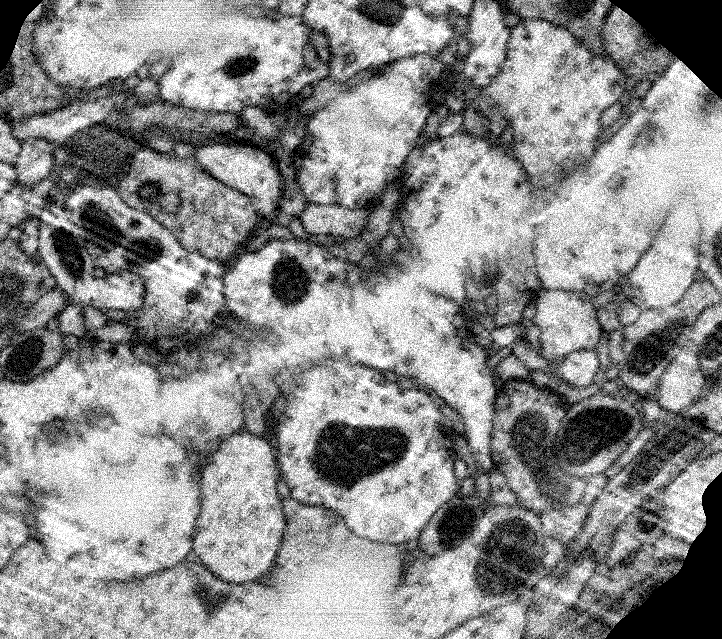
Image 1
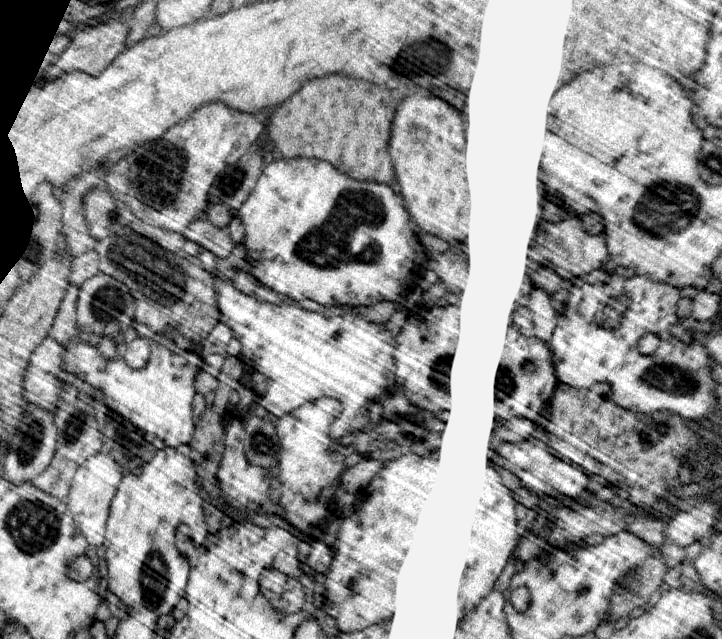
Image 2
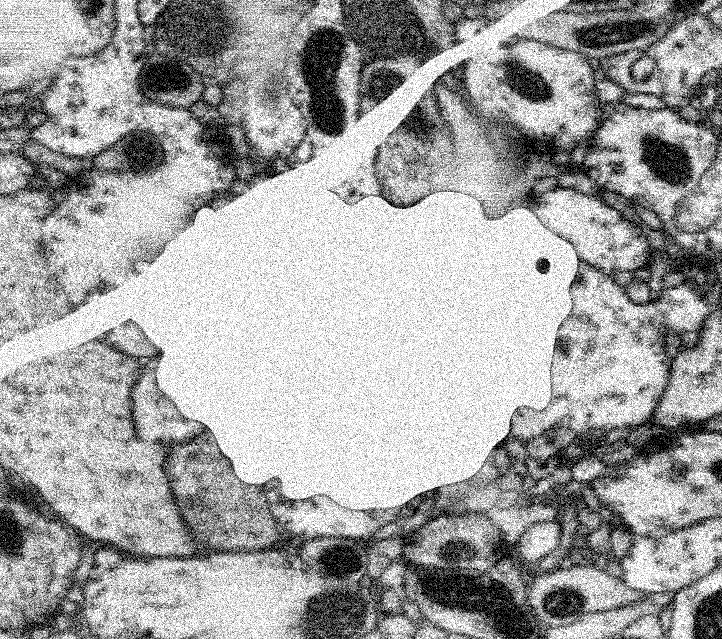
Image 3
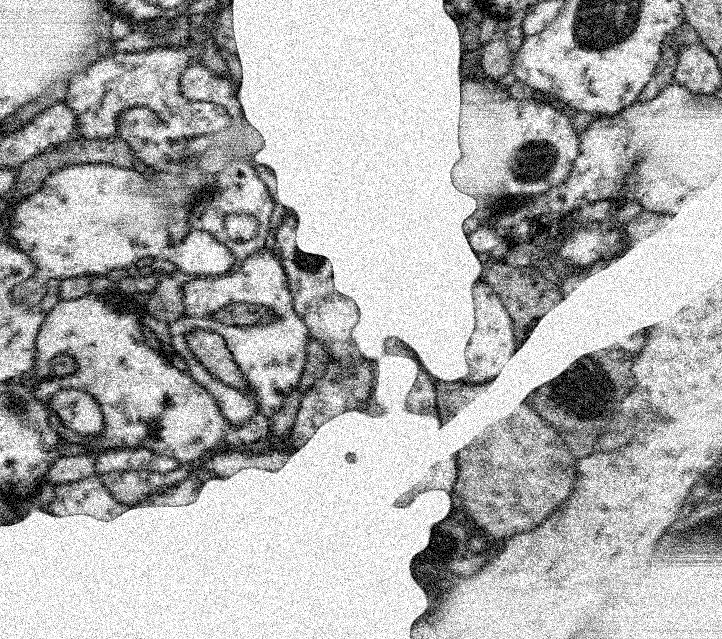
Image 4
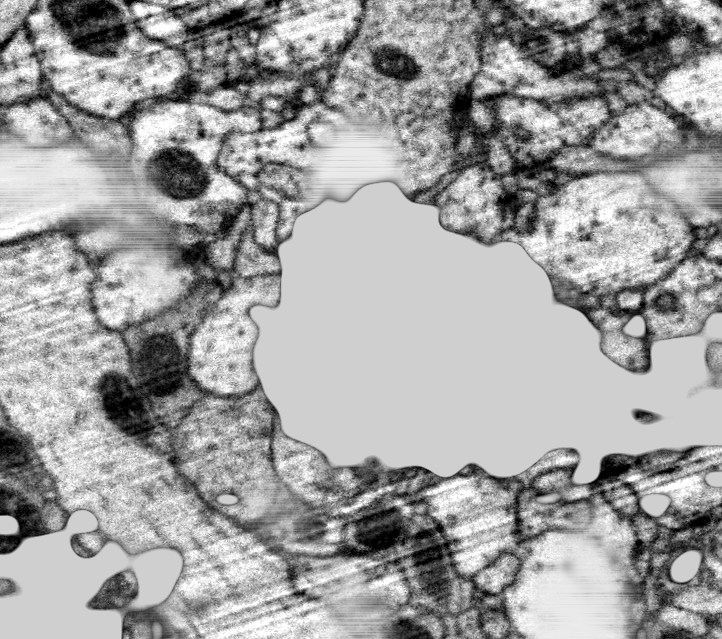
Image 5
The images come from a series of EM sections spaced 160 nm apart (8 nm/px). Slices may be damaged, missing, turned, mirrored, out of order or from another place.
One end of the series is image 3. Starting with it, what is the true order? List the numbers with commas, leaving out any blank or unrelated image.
3, 1, 2, 5, 4

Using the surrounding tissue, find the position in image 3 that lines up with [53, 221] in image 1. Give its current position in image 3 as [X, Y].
[295, 17]

